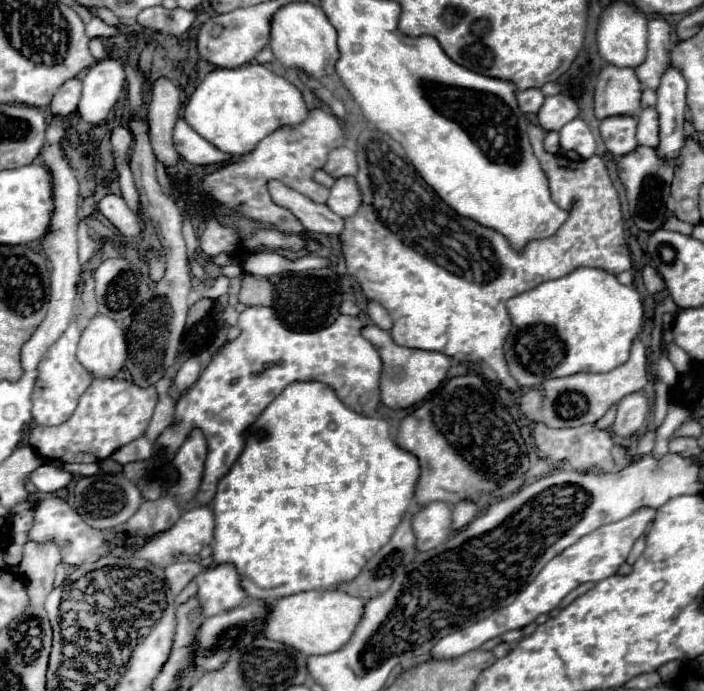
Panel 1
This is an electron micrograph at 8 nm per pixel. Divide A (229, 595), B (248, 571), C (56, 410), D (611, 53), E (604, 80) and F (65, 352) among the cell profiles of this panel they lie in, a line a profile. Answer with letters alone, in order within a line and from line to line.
A
B
C F
D
E

